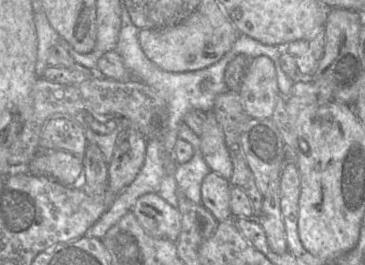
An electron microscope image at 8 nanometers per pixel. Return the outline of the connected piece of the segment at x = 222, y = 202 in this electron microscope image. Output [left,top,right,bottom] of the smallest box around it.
[201,172,234,222]

